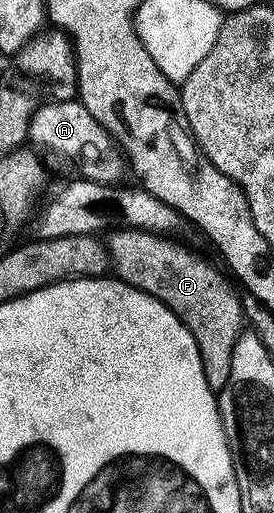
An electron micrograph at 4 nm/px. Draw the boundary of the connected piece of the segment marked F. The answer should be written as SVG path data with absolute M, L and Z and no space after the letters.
M158 234L154 239L154 291L150 295L172 309L188 333L192 333L196 349L200 349L204 381L208 381L215 393L221 393L228 385L232 353L244 330L240 291L217 262L209 263L204 256L174 239L165 234Z

